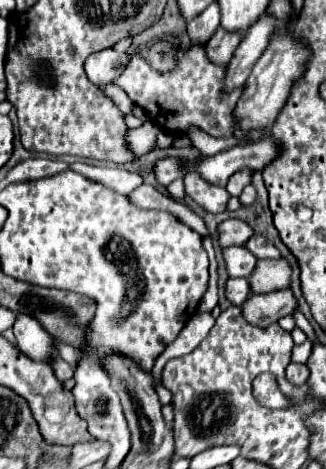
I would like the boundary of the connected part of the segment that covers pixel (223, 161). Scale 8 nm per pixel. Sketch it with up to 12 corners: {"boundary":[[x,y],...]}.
{"boundary":[[273,137],[197,161],[195,173],[225,187],[243,167],[261,171],[277,155]]}

